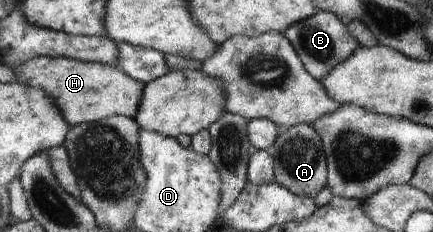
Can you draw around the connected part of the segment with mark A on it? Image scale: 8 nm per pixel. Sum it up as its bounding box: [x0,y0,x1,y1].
[265,124,327,198]

